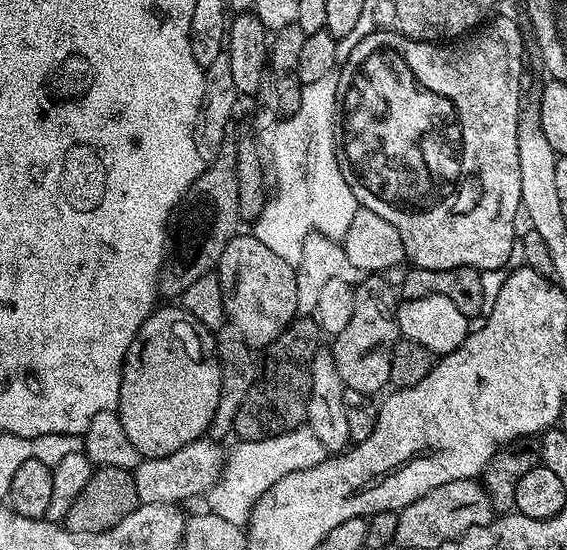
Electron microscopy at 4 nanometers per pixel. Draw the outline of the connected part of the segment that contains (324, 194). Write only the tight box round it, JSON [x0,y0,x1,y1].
[255,71,358,264]

